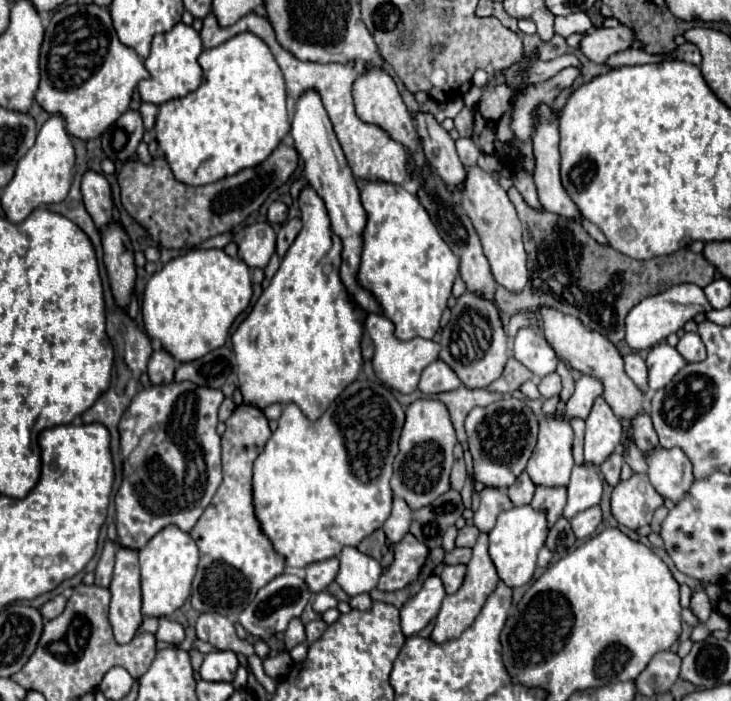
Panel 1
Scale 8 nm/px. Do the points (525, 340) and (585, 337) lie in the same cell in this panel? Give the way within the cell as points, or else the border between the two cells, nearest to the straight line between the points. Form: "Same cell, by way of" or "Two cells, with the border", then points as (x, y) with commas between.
Two cells, with the border (510, 343), (514, 341), (517, 332), (521, 328), (537, 329), (549, 343), (549, 346), (556, 352), (561, 362)

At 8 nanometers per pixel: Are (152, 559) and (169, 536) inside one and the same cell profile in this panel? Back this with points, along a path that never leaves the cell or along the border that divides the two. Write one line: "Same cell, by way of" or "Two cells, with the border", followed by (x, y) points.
Same cell, by way of (165, 551)

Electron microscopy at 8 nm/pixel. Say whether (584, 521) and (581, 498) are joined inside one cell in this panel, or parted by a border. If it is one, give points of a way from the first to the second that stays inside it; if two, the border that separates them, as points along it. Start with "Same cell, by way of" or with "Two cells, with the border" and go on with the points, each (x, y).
Two cells, with the border (570, 521), (577, 514), (579, 514), (579, 512), (584, 512), (585, 510), (592, 508), (593, 506), (601, 505)

